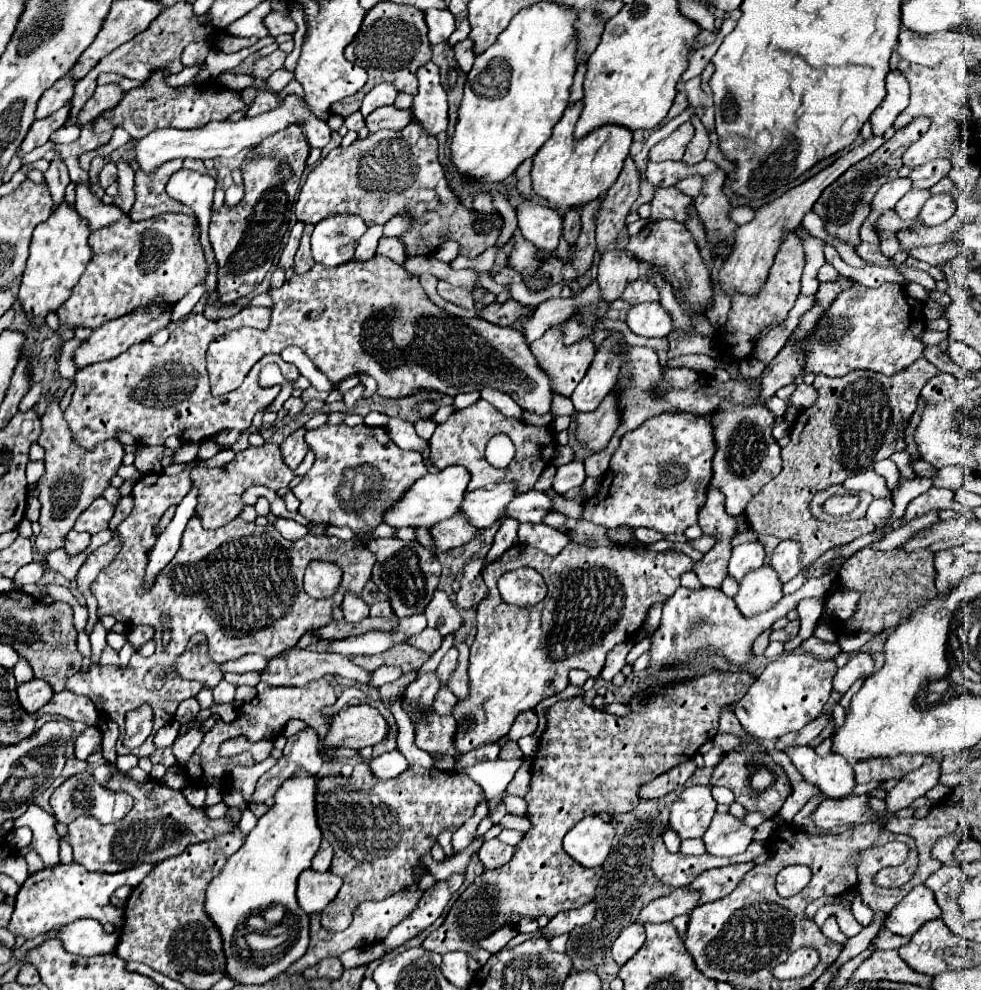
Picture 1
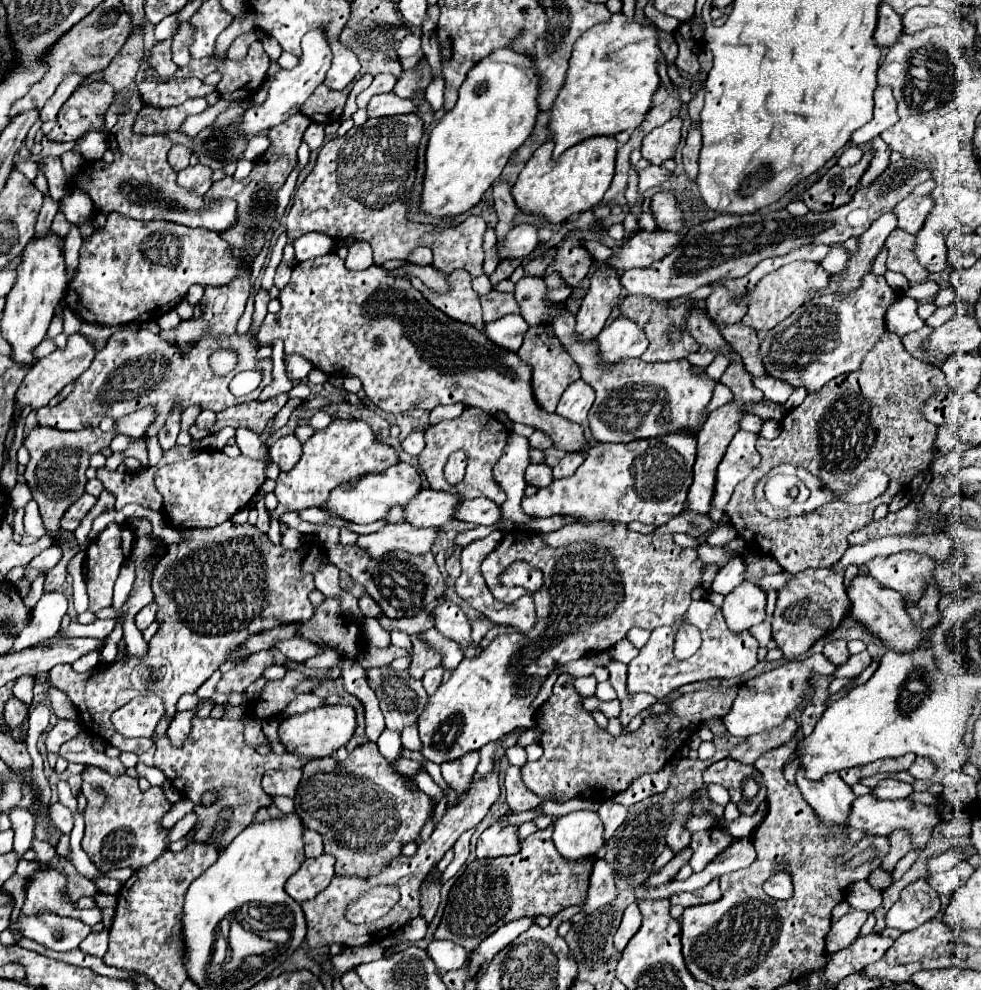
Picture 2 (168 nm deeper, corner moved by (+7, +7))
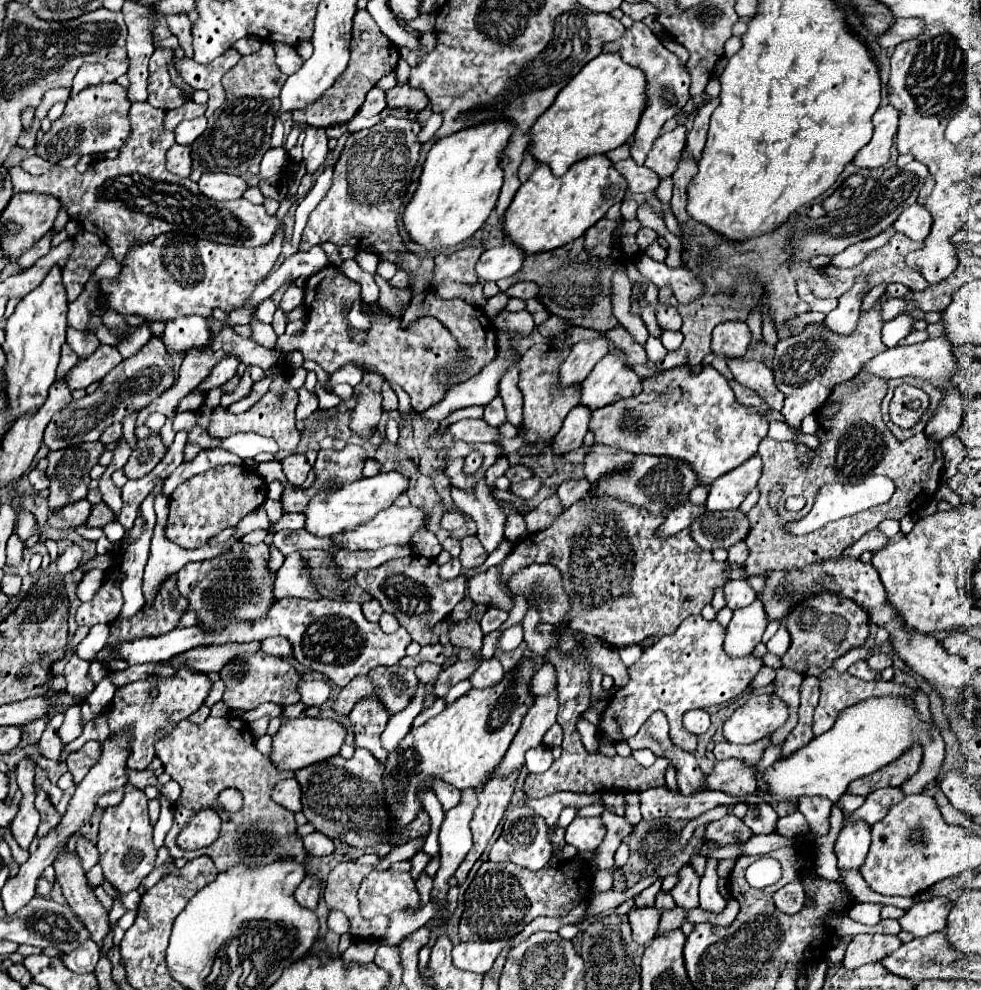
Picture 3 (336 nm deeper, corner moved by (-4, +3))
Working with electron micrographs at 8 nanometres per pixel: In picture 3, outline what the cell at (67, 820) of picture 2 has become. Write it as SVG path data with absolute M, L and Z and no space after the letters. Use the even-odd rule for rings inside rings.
M78 838L78 842L76 842L76 852L80 854L80 858L82 858L82 868L84 868L86 872L88 872L92 866L98 864L100 854L98 854L96 846L92 846L88 840Z

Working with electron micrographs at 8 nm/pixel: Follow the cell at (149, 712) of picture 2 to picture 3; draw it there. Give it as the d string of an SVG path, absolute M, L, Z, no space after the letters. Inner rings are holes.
M210 716L204 724L192 724L190 720L178 722L176 730L172 730L168 738L156 742L156 756L162 760L164 770L172 776L172 780L182 788L180 798L174 802L174 824L164 838L164 846L168 848L170 858L194 860L198 856L210 856L218 872L226 872L236 864L258 868L282 858L294 858L304 864L306 850L302 838L296 832L294 814L282 806L276 806L270 798L272 788L280 780L294 778L294 772L282 772L268 764L266 756L256 750L256 738L242 718ZM226 788L236 788L242 794L246 808L240 808L234 814L226 814L222 810L222 832L212 846L196 852L178 850L176 834L184 828L184 822L188 822L196 810L218 804L218 794Z

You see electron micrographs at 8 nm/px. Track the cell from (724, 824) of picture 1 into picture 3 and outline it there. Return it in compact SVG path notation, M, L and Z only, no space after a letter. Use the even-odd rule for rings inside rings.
M714 858L708 860L706 874L700 882L700 908L706 912L712 912L712 914L720 914L726 908L726 900L720 896L720 892L716 888L716 880L718 880L716 864L718 864L718 860L714 860Z

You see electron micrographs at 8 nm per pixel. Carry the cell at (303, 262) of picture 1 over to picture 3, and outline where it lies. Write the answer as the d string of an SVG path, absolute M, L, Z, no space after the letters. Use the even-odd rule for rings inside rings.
M288 286L288 290L282 296L282 302L280 302L284 316L288 316L298 306L304 306L304 290L296 288L296 286Z

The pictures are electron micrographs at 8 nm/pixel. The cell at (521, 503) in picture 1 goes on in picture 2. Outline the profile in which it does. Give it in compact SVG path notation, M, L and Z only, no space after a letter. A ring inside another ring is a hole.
M489 498L465 500L457 510L457 518L471 524L495 524L501 518L501 506Z

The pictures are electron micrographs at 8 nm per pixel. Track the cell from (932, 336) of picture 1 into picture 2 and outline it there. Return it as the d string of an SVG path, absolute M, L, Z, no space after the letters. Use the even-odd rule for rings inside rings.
M903 296L903 302L895 302L885 316L887 330L897 336L905 336L907 332L915 332L923 328L925 322L917 316L915 310L917 310L917 300Z

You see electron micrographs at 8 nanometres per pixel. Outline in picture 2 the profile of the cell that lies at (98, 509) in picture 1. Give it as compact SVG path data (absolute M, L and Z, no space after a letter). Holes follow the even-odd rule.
M83 494L67 512L65 512L65 518L61 520L61 528L63 530L75 530L79 524L81 524L81 520L85 518L85 514L95 506L95 502L97 502L97 498L95 496L91 496L91 494Z

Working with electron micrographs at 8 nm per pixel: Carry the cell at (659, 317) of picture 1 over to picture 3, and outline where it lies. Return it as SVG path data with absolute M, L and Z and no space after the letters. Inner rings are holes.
M612 350L608 352L608 358L598 362L596 370L592 370L592 374L588 374L588 378L580 384L578 404L590 410L604 408L618 400L638 396L640 388L642 380L622 360L620 350Z

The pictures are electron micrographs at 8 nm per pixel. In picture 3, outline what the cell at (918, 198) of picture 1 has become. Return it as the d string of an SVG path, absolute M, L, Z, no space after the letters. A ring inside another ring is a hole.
M860 278L860 282L856 282L856 290L852 290L852 294L844 294L844 298L840 298L838 308L832 310L824 318L824 322L822 322L824 328L828 328L830 332L836 332L840 336L852 334L856 330L856 324L860 318L860 304L862 304L860 286L864 286L864 278Z

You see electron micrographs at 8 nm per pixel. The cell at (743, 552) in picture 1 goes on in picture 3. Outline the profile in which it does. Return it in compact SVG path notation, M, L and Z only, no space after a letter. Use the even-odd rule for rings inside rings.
M732 580L724 586L724 598L730 610L738 610L752 604L752 600L756 600L756 592L748 586L746 580Z

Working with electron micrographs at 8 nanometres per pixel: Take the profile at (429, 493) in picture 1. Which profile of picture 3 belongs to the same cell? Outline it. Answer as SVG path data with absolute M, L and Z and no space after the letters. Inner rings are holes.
M400 472L376 474L372 478L362 478L350 484L328 488L320 492L316 498L312 498L304 508L304 530L308 530L314 536L332 536L336 534L336 530L352 530L352 526L360 526L360 522L368 522L368 518L374 518L374 514L390 508L392 502L406 490L408 478L404 478Z

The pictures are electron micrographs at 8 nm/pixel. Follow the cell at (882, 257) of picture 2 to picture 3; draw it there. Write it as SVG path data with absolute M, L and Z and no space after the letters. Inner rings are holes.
M876 286L876 290L872 290L870 294L866 294L864 300L862 300L862 308L860 308L860 312L868 312L870 308L874 308L874 304L878 302L880 294L884 292L884 288L886 288L886 286Z

